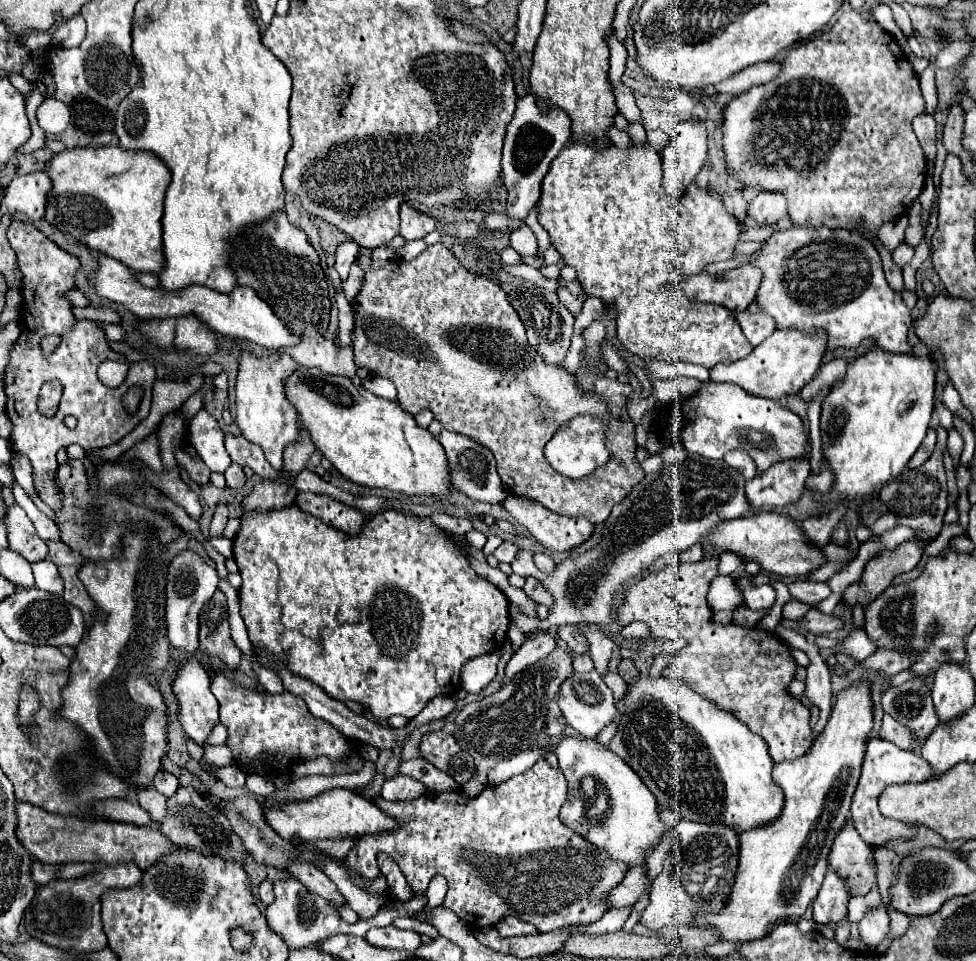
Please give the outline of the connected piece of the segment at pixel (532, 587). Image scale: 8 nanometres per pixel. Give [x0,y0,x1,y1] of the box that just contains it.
[522,578,552,606]

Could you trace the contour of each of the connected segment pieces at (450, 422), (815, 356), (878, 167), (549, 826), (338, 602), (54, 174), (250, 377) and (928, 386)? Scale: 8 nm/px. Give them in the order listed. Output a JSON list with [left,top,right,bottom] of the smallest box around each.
[[352,244,644,524],[710,330,826,400],[720,10,926,240],[366,760,624,932],[234,506,510,720],[46,146,170,272],[236,352,298,468],[822,348,936,526]]

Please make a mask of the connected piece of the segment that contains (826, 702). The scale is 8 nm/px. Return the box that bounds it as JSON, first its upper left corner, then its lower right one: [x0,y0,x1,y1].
[804,646,832,738]

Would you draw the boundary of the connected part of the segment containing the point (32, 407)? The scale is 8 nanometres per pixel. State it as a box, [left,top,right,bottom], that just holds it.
[4,222,156,510]

